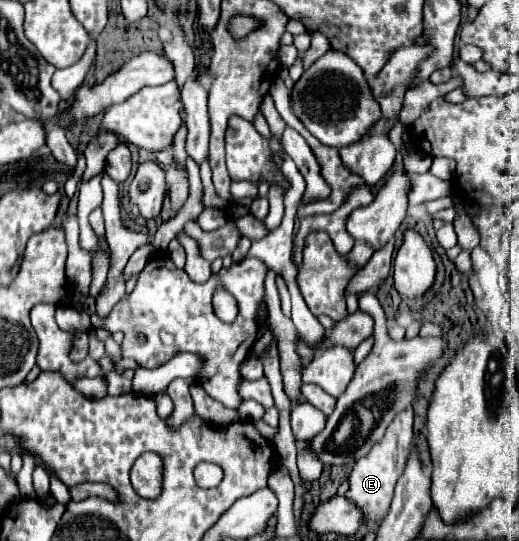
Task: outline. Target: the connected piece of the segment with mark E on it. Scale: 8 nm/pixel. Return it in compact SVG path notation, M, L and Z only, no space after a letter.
M409 406L407 410L397 414L395 420L387 426L383 440L379 440L379 444L375 444L367 456L357 460L357 464L349 476L351 488L347 492L347 498L353 500L359 508L363 508L367 520L379 520L381 516L385 516L389 512L393 488L403 472L405 460L409 454L409 446L411 446L411 438L413 438L413 408Z

